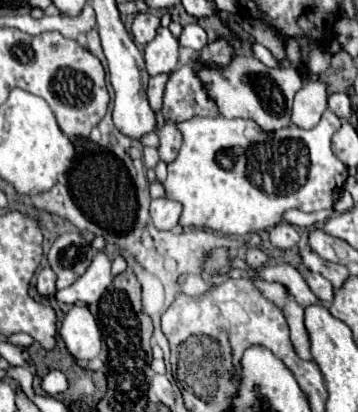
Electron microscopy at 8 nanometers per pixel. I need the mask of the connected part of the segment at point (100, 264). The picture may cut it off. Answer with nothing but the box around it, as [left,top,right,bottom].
[56,251,112,305]

